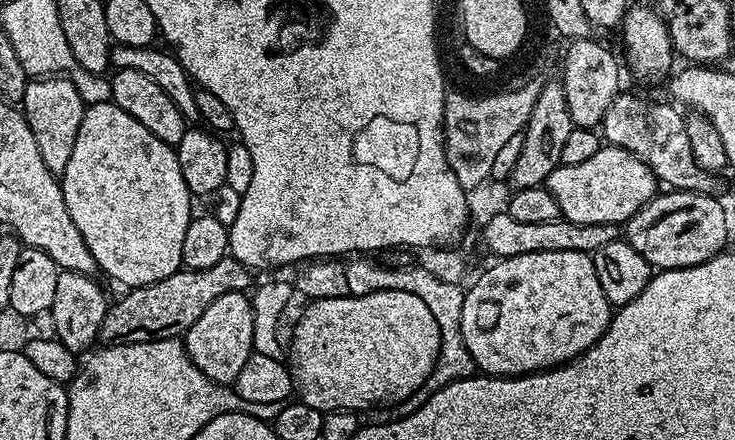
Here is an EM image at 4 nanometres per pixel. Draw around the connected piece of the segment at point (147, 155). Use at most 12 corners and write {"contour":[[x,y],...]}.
{"contour":[[85,107],[60,180],[96,267],[178,271],[194,197],[175,147]]}

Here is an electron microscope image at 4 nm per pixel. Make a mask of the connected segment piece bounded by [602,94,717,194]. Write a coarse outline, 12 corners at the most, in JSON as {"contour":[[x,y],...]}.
{"contour":[[616,96],[603,139],[661,185],[711,193],[679,107]]}

